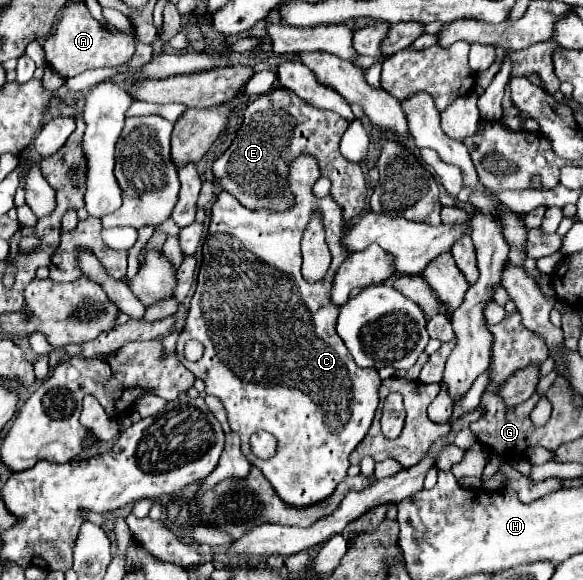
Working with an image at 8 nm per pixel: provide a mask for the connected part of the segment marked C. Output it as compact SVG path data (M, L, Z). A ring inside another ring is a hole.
M301 155L297 157L297 161L293 161L291 165L291 171L289 171L289 189L293 191L295 195L295 207L293 209L287 209L285 213L269 213L269 211L249 211L245 209L233 195L221 191L217 195L217 199L213 201L213 207L211 207L211 223L209 223L209 231L207 231L207 239L203 243L203 263L201 263L201 271L199 271L199 277L197 277L197 289L195 289L195 295L191 299L191 309L189 309L189 315L187 315L187 321L185 321L185 329L181 331L179 335L179 341L177 341L177 357L179 361L191 371L195 373L199 379L205 381L205 393L207 395L217 395L225 409L227 409L227 415L229 415L229 425L233 431L237 431L243 439L241 443L241 449L245 453L245 457L251 461L251 465L259 467L263 471L263 475L267 477L267 481L273 485L273 489L279 493L279 497L283 501L289 501L289 505L313 505L313 501L321 501L325 497L329 497L329 493L333 493L333 489L337 487L337 483L347 475L347 469L349 469L349 453L361 443L361 439L365 437L365 433L369 431L369 425L373 421L373 415L375 415L375 407L379 403L379 387L381 387L381 379L377 375L377 369L361 369L359 365L355 365L353 357L349 357L349 351L345 349L345 343L341 341L341 337L337 337L337 331L333 329L335 321L337 321L337 305L333 305L329 301L329 285L331 285L331 279L333 279L333 273L337 271L337 265L341 265L341 261L349 255L345 253L345 249L341 249L341 237L343 237L343 217L341 217L341 209L339 205L331 199L331 195L323 197L323 199L317 199L313 193L311 193L311 187L313 183L319 179L319 169L317 169L317 161L313 161L313 157L309 155ZM313 215L321 215L323 221L325 221L325 241L327 241L327 247L331 251L331 265L325 273L323 279L315 281L315 283L309 283L303 279L301 275L301 247L299 247L299 241L303 237L303 231L307 227L307 223L311 221ZM187 339L197 339L205 345L205 355L197 361L197 363L191 363L185 359L183 355L183 345ZM257 431L269 431L271 435L275 435L277 439L277 451L275 451L275 457L271 459L257 459L253 453L251 453L251 447L249 447L249 435L257 433Z

